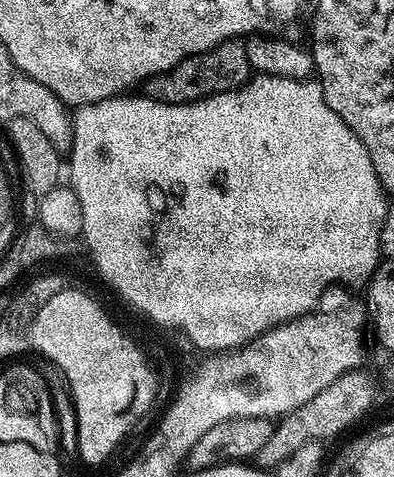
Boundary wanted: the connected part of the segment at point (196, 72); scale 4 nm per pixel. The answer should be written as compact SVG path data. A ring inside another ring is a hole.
M240 40L225 41L214 49L209 49L199 55L191 55L183 59L175 67L152 78L151 95L156 101L172 105L190 105L199 99L207 99L211 95L219 95L223 91L235 91L249 82L251 68L248 61L248 51Z

